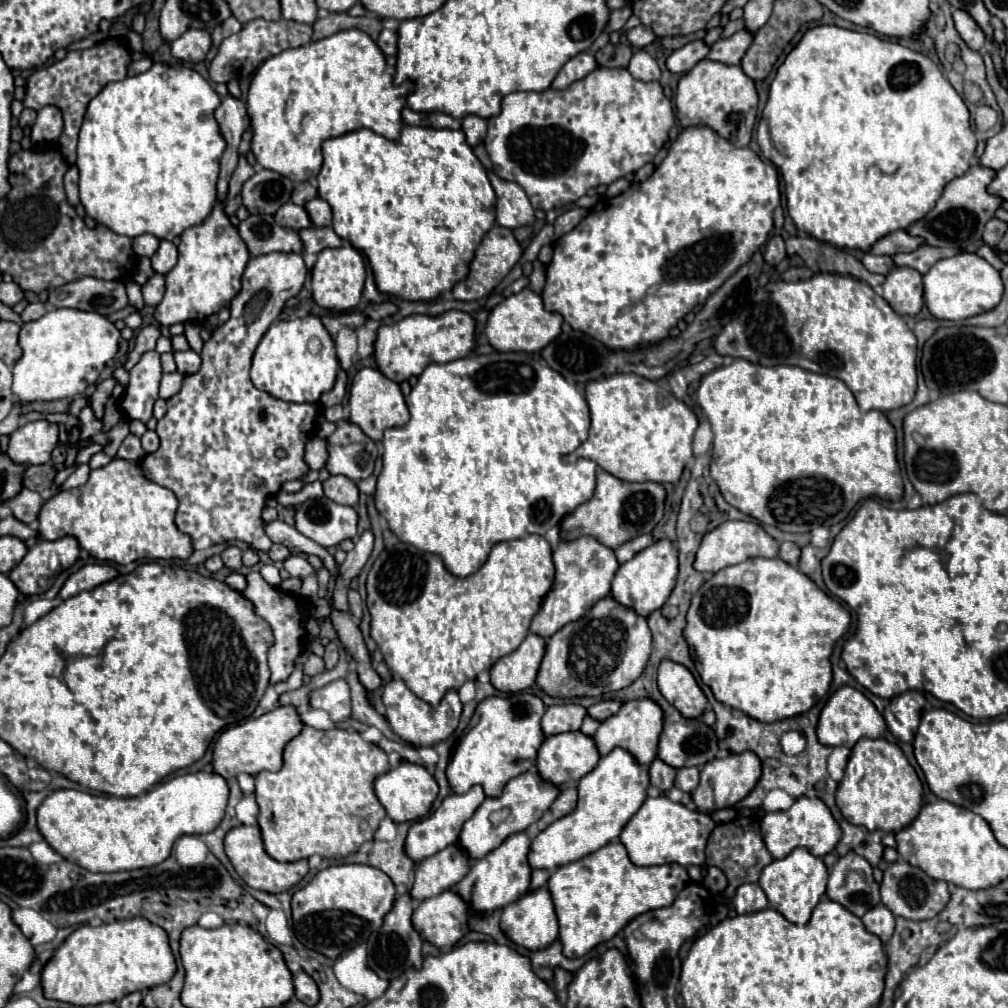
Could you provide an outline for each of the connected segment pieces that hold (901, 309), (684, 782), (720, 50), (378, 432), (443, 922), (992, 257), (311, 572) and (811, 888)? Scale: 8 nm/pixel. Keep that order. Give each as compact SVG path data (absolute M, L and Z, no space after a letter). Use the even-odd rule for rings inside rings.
M895 266L883 282L883 298L901 316L915 316L923 306L921 274L907 266Z
M681 768L677 770L675 786L681 788L683 792L691 792L699 782L699 770L697 768Z
M739 30L731 38L719 38L711 46L707 60L715 60L723 64L739 64L751 42L753 42L753 34L747 30Z
M363 368L355 374L349 388L349 422L357 424L371 440L383 440L383 432L391 426L403 426L409 420L409 410L399 384L385 378L377 368Z
M447 890L423 900L413 910L411 920L425 942L437 948L451 948L467 930L467 904L461 896Z
M983 244L983 246L977 250L977 254L979 254L981 258L985 258L985 260L987 260L991 266L995 266L997 270L1001 270L1001 268L1003 268L1003 262L999 260L999 256L997 256L989 246L985 246L985 244Z
M291 554L285 562L283 562L283 568L291 574L291 576L295 576L295 578L307 578L307 576L315 576L317 574L317 570L305 560L305 558L301 558L301 556L295 556L295 554Z
M797 848L787 858L773 860L769 866L765 866L765 870L759 876L759 886L763 888L763 892L769 898L769 908L783 914L789 922L803 926L809 922L813 908L825 894L827 878L829 878L829 872L827 872L823 860L809 854L809 850L805 850L805 848Z

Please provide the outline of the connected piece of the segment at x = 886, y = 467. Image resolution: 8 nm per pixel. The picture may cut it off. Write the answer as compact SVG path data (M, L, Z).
M737 358L729 366L721 366L701 378L701 384L697 388L697 404L705 412L711 430L713 432L713 453L711 460L711 478L717 482L717 486L723 494L723 498L737 510L749 514L751 518L759 520L761 524L771 524L783 532L811 532L817 526L833 526L843 522L851 510L857 506L857 502L863 498L881 498L889 502L897 502L903 496L903 480L901 470L897 464L897 452L895 452L895 430L885 418L883 412L871 410L861 414L851 390L837 378L815 374L809 370L803 370L799 366L759 366L749 360Z

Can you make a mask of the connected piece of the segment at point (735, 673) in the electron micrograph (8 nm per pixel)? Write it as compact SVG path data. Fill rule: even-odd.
M751 558L751 560L741 562L741 564L727 566L727 568L719 570L717 574L713 574L713 578L703 582L703 586L693 594L693 600L691 600L691 606L687 610L685 620L687 620L687 624L683 628L683 636L685 636L689 648L695 654L697 672L699 672L703 684L707 684L711 688L713 696L721 704L725 704L729 708L735 708L735 710L741 710L743 714L747 714L747 716L751 716L751 718L755 718L759 722L777 722L777 720L785 720L785 718L803 714L807 710L811 710L813 704L819 698L825 696L825 692L829 690L829 682L831 682L829 656L833 652L833 644L845 634L845 630L851 624L849 612L839 602L835 602L823 590L813 586L813 582L809 582L809 578L805 578L805 574L801 574L801 570L797 570L795 566L791 566L787 562L781 562L781 558L771 558L771 560L769 558Z

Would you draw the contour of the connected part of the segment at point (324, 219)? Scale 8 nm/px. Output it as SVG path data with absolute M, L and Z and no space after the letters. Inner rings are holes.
M313 198L311 202L305 204L305 210L311 218L311 224L321 228L321 226L331 226L331 208L325 200L321 198Z

